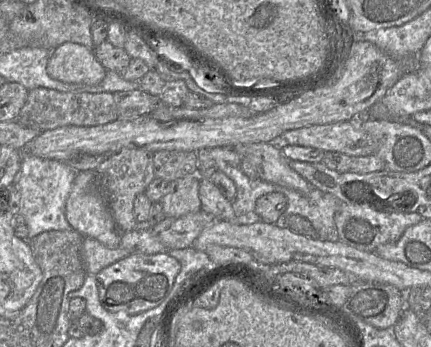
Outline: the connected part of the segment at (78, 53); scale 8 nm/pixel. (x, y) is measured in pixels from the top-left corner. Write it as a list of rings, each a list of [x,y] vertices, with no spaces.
[[[66,42],[51,51],[47,72],[62,82],[97,85],[107,70],[88,47]]]

